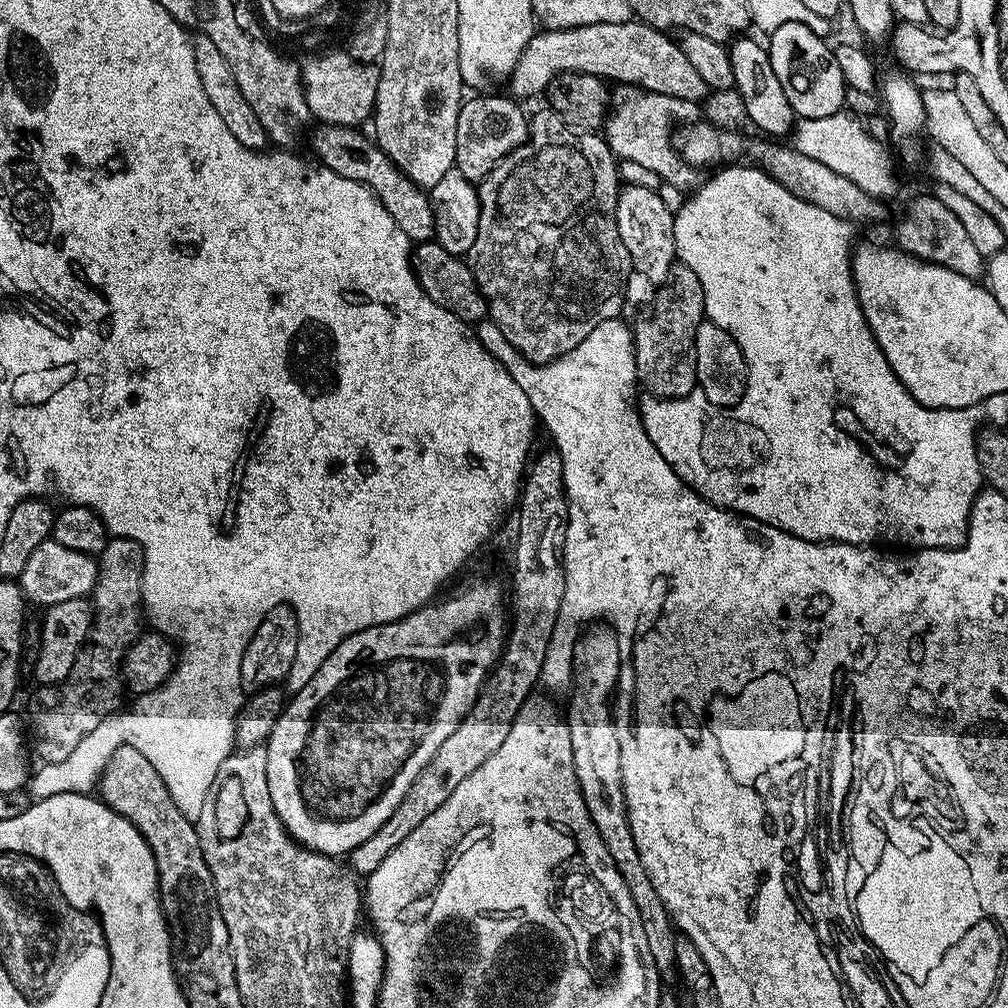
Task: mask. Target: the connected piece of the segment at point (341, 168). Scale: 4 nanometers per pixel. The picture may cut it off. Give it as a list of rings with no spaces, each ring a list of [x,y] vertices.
[[[325,124],[317,129],[312,136],[312,148],[316,151],[315,159],[323,167],[342,174],[342,178],[365,184],[379,198],[382,206],[386,206],[390,218],[398,222],[402,234],[406,234],[409,240],[428,242],[433,239],[436,219],[427,191],[420,189],[411,178],[402,174],[398,166],[392,164],[392,159],[355,127],[343,128],[340,124]]]

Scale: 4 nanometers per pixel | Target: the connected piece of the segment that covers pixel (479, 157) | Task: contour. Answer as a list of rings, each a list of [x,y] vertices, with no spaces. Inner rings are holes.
[[[509,95],[476,96],[465,99],[458,114],[458,134],[456,135],[455,171],[470,181],[479,182],[494,170],[502,158],[506,158],[528,138],[529,117]]]

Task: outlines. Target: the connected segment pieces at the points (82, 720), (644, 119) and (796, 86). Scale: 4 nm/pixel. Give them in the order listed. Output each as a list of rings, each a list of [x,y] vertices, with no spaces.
[[[112,536],[108,545],[100,551],[98,557],[100,569],[96,585],[92,587],[90,599],[92,602],[92,629],[88,631],[88,640],[80,647],[78,658],[66,674],[66,678],[60,684],[46,684],[37,687],[36,693],[28,700],[28,716],[26,715],[26,728],[30,733],[30,748],[37,761],[53,764],[62,762],[62,758],[70,758],[70,754],[90,734],[90,730],[98,727],[98,722],[102,722],[106,717],[121,711],[122,703],[120,699],[126,696],[125,683],[121,677],[121,664],[127,650],[142,633],[140,627],[145,619],[146,613],[142,607],[142,574],[144,573],[144,551],[140,549],[140,544],[133,540],[128,540],[125,536]]]
[[[631,84],[613,87],[610,92],[610,107],[602,125],[602,135],[617,161],[629,160],[644,172],[653,172],[660,180],[665,180],[672,188],[688,194],[701,183],[701,173],[692,164],[677,154],[672,147],[672,134],[677,122],[693,119],[697,105],[691,100],[670,98],[666,94],[646,92]]]
[[[786,22],[769,35],[767,43],[771,66],[793,113],[801,119],[834,118],[843,109],[847,99],[847,85],[838,67],[833,47],[804,23]]]

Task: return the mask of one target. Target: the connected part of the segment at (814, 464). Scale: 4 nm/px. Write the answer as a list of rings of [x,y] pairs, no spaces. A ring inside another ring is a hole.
[[[724,166],[716,172],[712,177],[705,179],[687,197],[688,200],[679,209],[674,212],[674,242],[676,243],[676,255],[679,263],[685,264],[690,270],[694,270],[694,278],[698,278],[698,282],[702,286],[702,294],[704,295],[704,314],[706,319],[714,326],[722,326],[722,330],[726,330],[734,338],[734,342],[738,342],[738,346],[742,350],[742,354],[746,358],[746,370],[748,371],[748,381],[746,382],[746,390],[744,397],[732,408],[719,408],[713,404],[704,406],[700,412],[700,432],[696,428],[692,428],[692,424],[688,421],[688,415],[691,414],[692,408],[688,402],[684,400],[661,400],[658,396],[641,395],[638,400],[640,410],[640,421],[646,430],[646,434],[650,438],[650,442],[654,442],[654,446],[658,450],[658,454],[662,454],[662,458],[666,458],[673,470],[680,476],[685,484],[695,490],[704,501],[716,505],[717,508],[726,508],[730,512],[735,512],[747,519],[757,520],[760,524],[766,526],[774,526],[783,532],[789,532],[791,536],[797,536],[803,540],[815,540],[817,542],[835,542],[837,544],[859,544],[861,546],[872,546],[875,540],[885,540],[888,544],[909,544],[912,550],[947,550],[949,548],[958,548],[964,543],[968,536],[968,519],[972,513],[972,504],[976,501],[978,493],[982,488],[982,477],[980,475],[980,467],[978,466],[978,454],[976,453],[976,433],[978,425],[981,423],[979,407],[975,408],[927,408],[918,403],[915,398],[907,392],[902,386],[902,382],[894,374],[894,370],[890,366],[890,362],[886,362],[886,358],[882,354],[882,350],[878,346],[878,342],[874,338],[874,334],[870,330],[870,326],[866,322],[866,318],[862,314],[862,306],[858,302],[858,294],[856,287],[852,281],[852,253],[854,251],[854,239],[852,240],[853,225],[847,220],[838,218],[834,214],[830,214],[830,210],[822,210],[818,206],[814,206],[810,202],[806,202],[802,198],[798,198],[790,190],[786,190],[786,186],[782,186],[774,177],[768,175],[763,168],[759,166],[751,166],[752,168],[740,168],[744,166]]]

